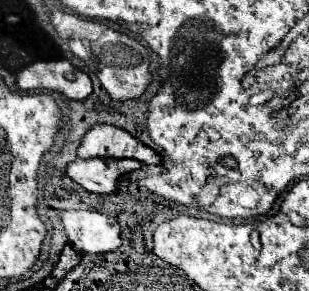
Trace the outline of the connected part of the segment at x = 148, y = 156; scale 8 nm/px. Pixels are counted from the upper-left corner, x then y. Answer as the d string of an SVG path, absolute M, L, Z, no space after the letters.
M95 124L81 138L77 148L79 158L137 158L143 164L159 164L161 156L141 144L127 130L111 124Z

